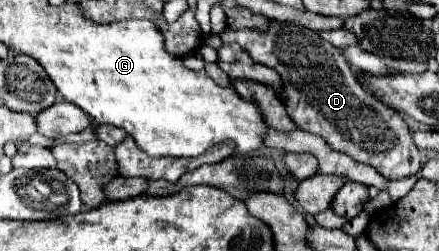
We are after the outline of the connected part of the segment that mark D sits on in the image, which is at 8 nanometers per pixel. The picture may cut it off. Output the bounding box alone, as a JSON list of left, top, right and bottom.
[220,19,420,181]

